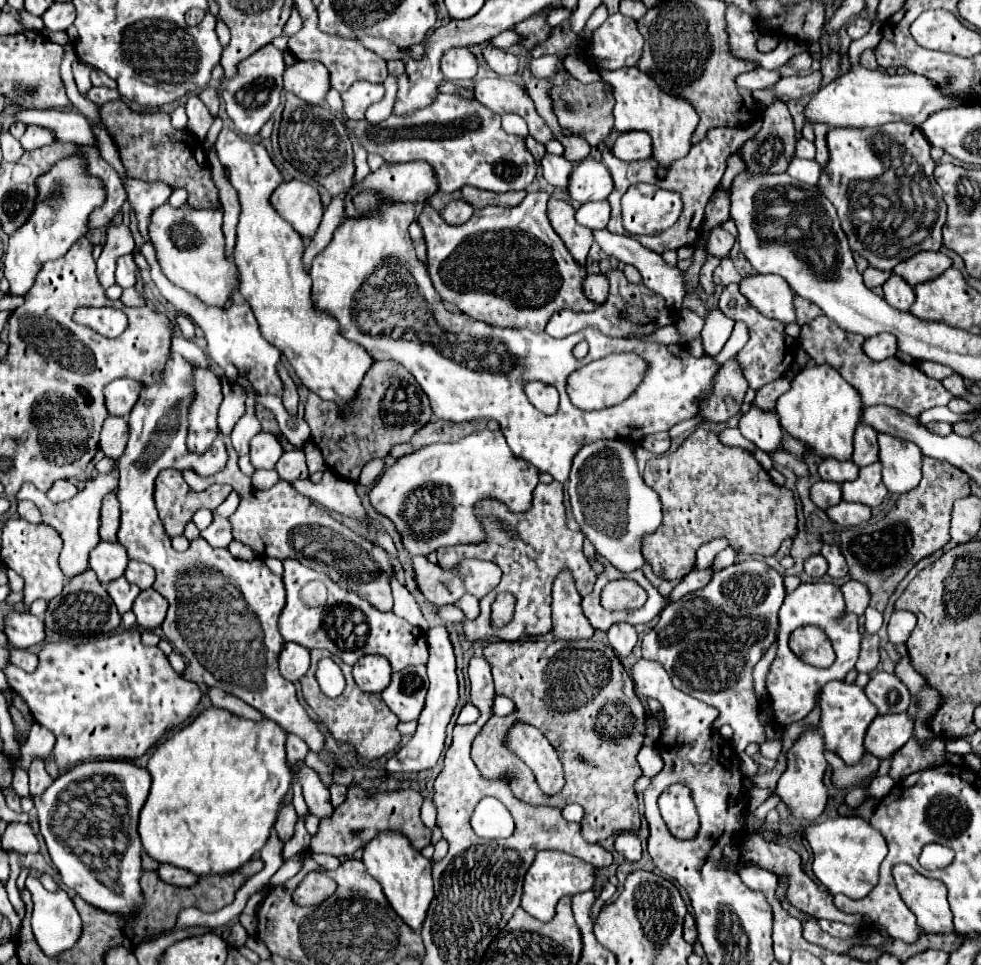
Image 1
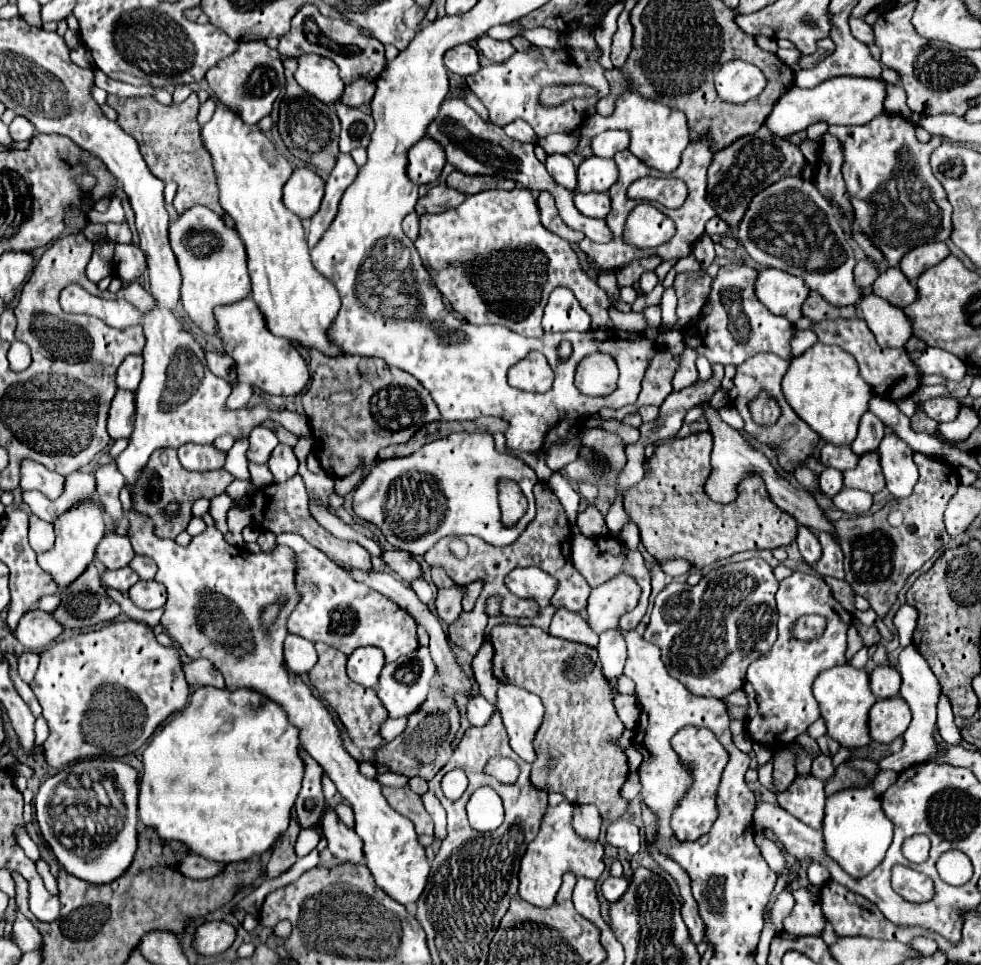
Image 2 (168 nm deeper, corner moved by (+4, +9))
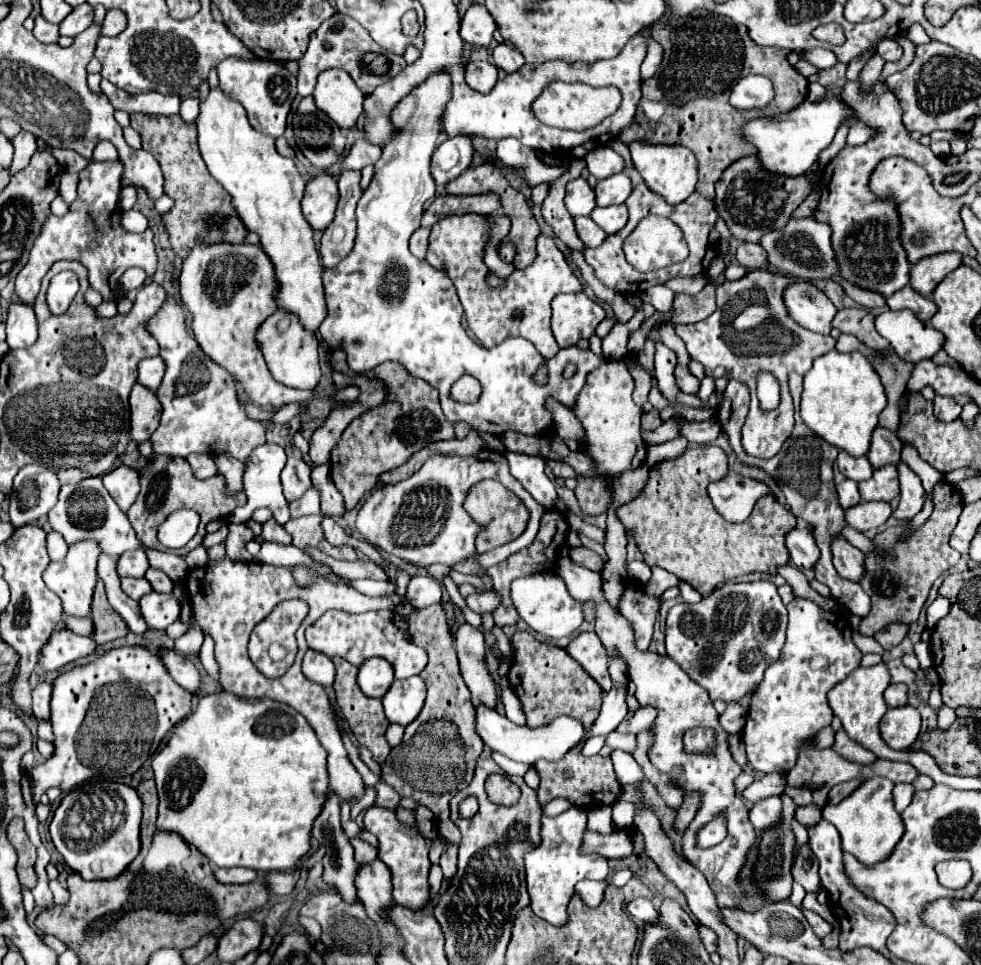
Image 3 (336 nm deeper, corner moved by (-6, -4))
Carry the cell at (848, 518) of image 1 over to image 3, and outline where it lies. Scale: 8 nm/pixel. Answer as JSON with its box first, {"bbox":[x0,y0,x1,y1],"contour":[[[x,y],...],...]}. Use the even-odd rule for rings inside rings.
{"bbox":[846,501,892,531],"contour":[[[860,501],[852,509],[846,509],[846,523],[858,531],[868,531],[886,523],[890,515],[892,515],[892,509],[884,501],[876,501],[876,503]]]}

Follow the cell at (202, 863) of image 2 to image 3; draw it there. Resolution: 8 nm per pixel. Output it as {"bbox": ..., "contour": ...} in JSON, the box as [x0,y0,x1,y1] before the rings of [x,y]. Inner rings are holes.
{"bbox":[214,869,256,883],"contour":[[[216,869],[214,877],[220,883],[250,883],[256,879],[256,873],[252,873],[252,869]]]}

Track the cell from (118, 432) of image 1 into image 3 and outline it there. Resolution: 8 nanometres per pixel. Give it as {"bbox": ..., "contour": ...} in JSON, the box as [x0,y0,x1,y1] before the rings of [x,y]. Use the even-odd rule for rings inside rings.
{"bbox":[130,385,160,443],"contour":[[[134,385],[130,393],[130,439],[136,443],[148,441],[160,421],[160,403],[150,389]]]}

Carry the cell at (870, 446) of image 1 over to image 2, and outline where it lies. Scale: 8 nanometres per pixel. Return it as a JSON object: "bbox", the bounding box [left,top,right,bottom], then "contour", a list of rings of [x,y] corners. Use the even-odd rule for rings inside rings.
{"bbox":[852,412,886,456],"contour":[[[866,412],[860,420],[860,428],[858,428],[858,436],[852,442],[852,450],[862,456],[870,450],[878,450],[878,444],[882,442],[886,434],[886,426],[882,424],[882,420],[878,416],[874,416],[872,412]]]}

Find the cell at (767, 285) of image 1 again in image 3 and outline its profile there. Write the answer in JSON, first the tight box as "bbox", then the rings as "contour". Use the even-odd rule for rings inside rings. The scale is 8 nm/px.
{"bbox":[782,283,836,335],"contour":[[[790,283],[782,291],[784,305],[788,309],[788,315],[804,329],[810,329],[820,335],[830,333],[830,321],[836,315],[836,307],[830,303],[830,299],[812,283],[812,289],[802,287],[798,283]]]}

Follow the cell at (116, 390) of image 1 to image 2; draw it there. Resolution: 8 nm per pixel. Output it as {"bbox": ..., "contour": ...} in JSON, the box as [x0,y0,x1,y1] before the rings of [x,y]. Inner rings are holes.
{"bbox":[116,356,144,392],"contour":[[[126,356],[124,364],[118,368],[118,378],[116,378],[118,388],[134,392],[142,378],[142,364],[144,364],[142,356]]]}

